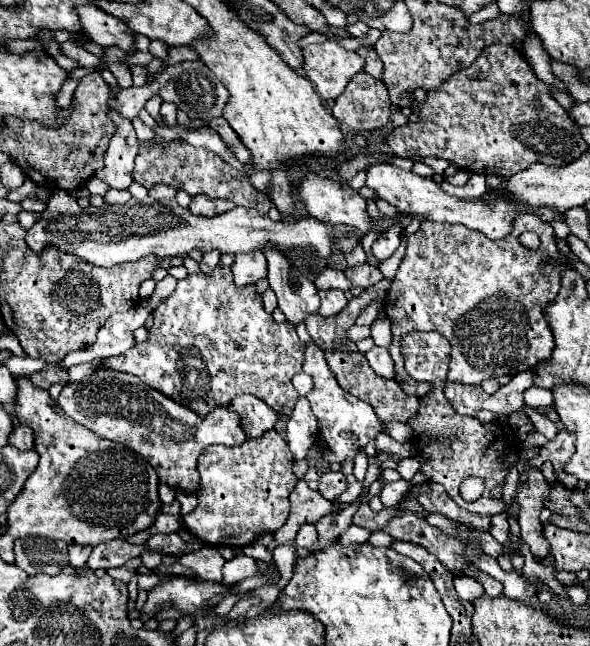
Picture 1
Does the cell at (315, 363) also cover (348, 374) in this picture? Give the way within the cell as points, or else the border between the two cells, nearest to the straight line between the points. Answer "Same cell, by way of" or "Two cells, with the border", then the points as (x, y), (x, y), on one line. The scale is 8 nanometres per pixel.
Two cells, with the border (310, 341), (313, 341), (325, 352), (327, 364), (329, 364), (330, 371), (333, 371), (333, 374), (337, 377), (339, 386), (372, 406)

